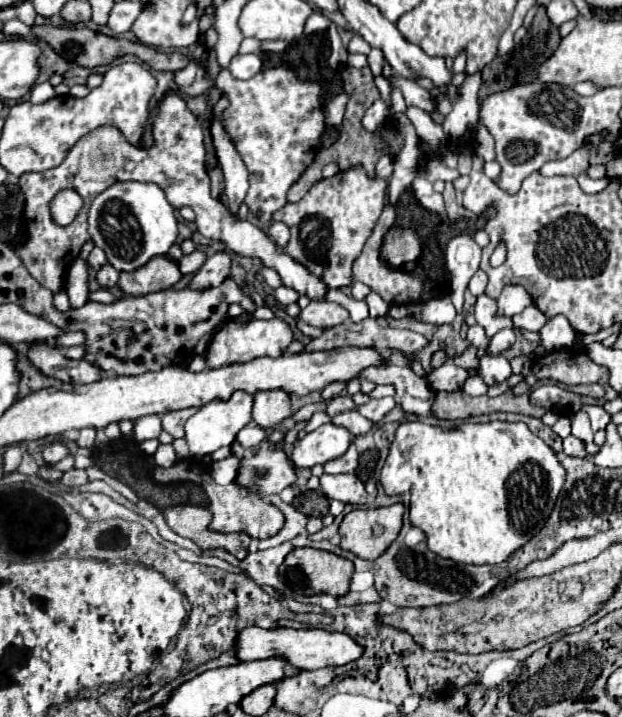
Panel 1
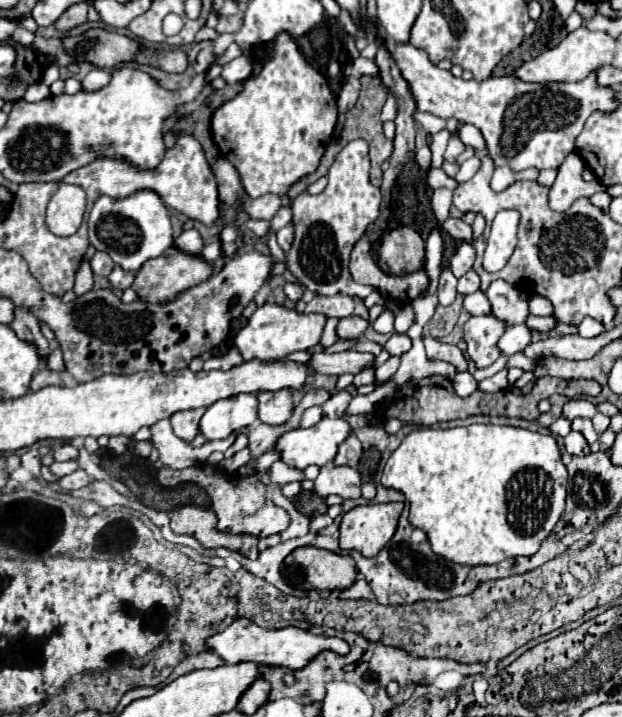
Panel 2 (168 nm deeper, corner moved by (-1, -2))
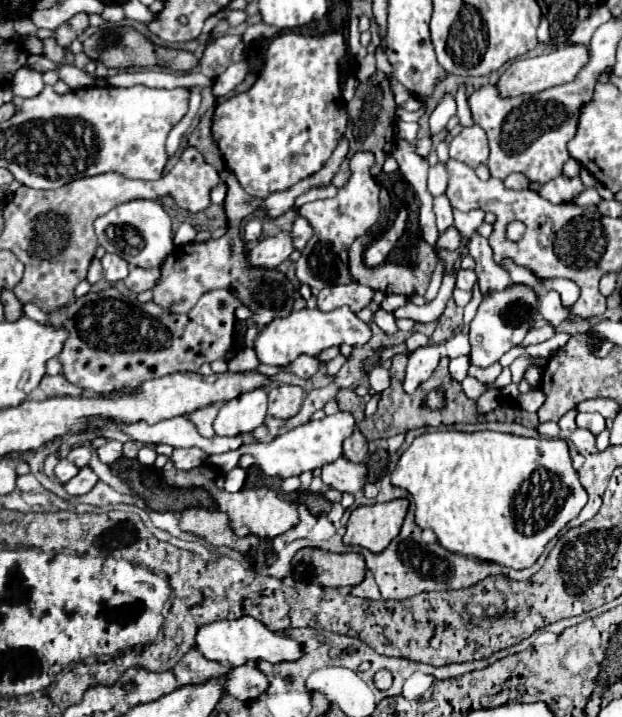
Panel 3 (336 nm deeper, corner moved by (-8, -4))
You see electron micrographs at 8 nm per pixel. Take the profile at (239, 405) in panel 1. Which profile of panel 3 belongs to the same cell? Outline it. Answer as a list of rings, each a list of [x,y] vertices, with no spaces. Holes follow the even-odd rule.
[[[262,388],[256,392],[246,392],[236,400],[224,404],[214,420],[214,430],[218,436],[238,436],[252,432],[264,424],[268,396]]]

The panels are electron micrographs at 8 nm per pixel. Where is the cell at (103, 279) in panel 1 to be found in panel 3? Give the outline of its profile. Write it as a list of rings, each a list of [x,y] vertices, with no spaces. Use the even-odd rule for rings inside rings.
[[[132,266],[130,268],[130,274],[124,278],[124,286],[132,292],[144,292],[144,290],[150,290],[156,280],[160,276],[160,270],[158,268],[150,268],[150,270],[144,270],[144,268],[136,268]]]

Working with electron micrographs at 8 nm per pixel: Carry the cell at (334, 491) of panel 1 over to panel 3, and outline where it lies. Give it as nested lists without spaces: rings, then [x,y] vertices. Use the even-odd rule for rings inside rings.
[[[344,458],[336,460],[336,464],[326,464],[322,468],[322,482],[328,488],[334,488],[338,492],[350,492],[356,494],[366,484],[366,466],[364,464],[352,464]]]

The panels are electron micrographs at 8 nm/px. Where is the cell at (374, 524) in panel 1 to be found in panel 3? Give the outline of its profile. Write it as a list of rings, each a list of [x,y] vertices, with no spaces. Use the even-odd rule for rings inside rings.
[[[390,500],[374,506],[354,508],[346,526],[344,544],[360,546],[370,552],[382,552],[400,532],[408,500]]]

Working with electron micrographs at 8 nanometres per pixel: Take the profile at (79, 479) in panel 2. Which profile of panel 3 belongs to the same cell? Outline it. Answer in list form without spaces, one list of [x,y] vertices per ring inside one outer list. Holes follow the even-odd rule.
[[[84,466],[70,482],[64,484],[64,488],[70,496],[80,496],[80,494],[88,494],[96,482],[98,482],[98,476],[88,466]]]

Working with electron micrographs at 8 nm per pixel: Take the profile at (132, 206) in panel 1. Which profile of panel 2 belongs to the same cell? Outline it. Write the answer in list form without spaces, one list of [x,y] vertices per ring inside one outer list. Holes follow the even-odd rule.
[[[141,190],[123,200],[101,196],[89,214],[89,240],[97,250],[107,252],[123,270],[137,272],[143,262],[161,256],[173,246],[171,220],[165,204],[151,190]]]

